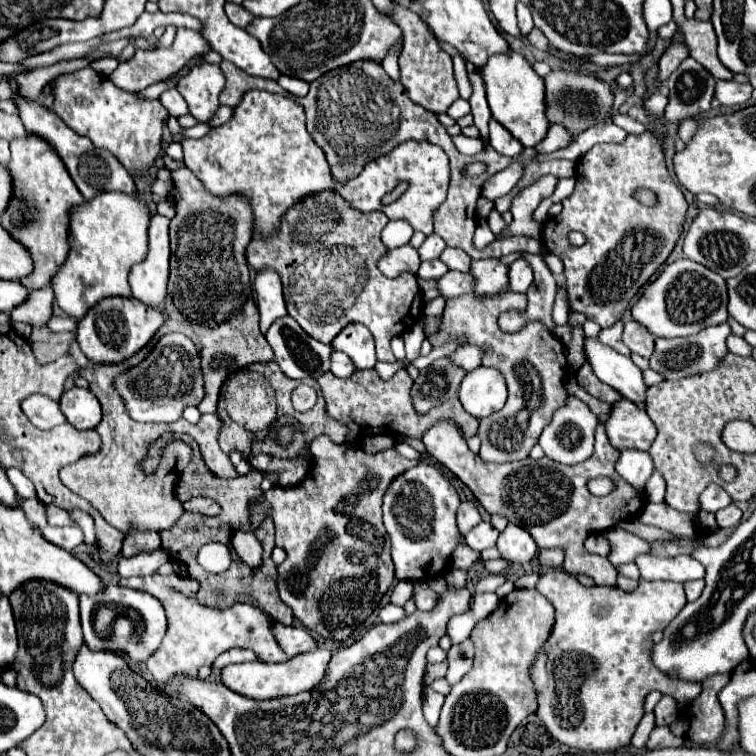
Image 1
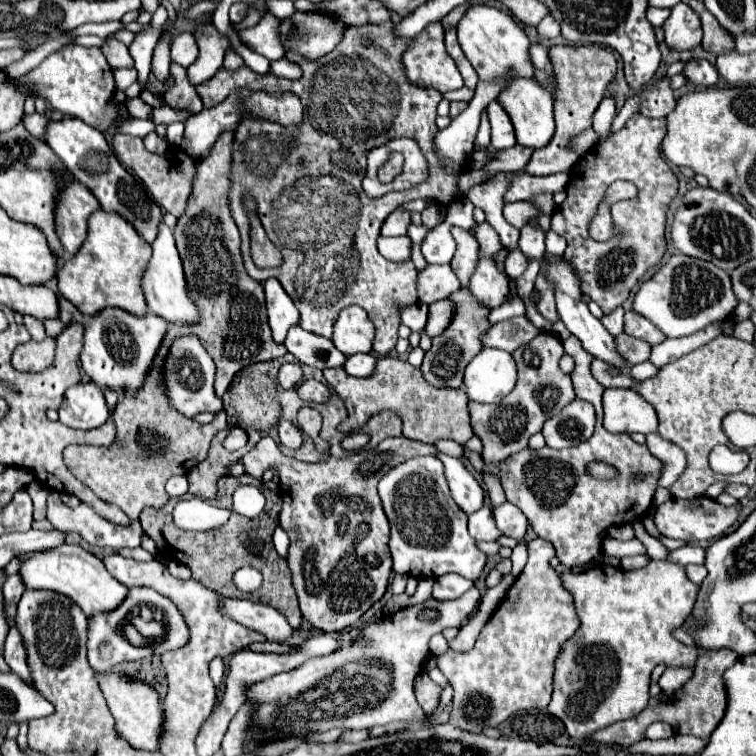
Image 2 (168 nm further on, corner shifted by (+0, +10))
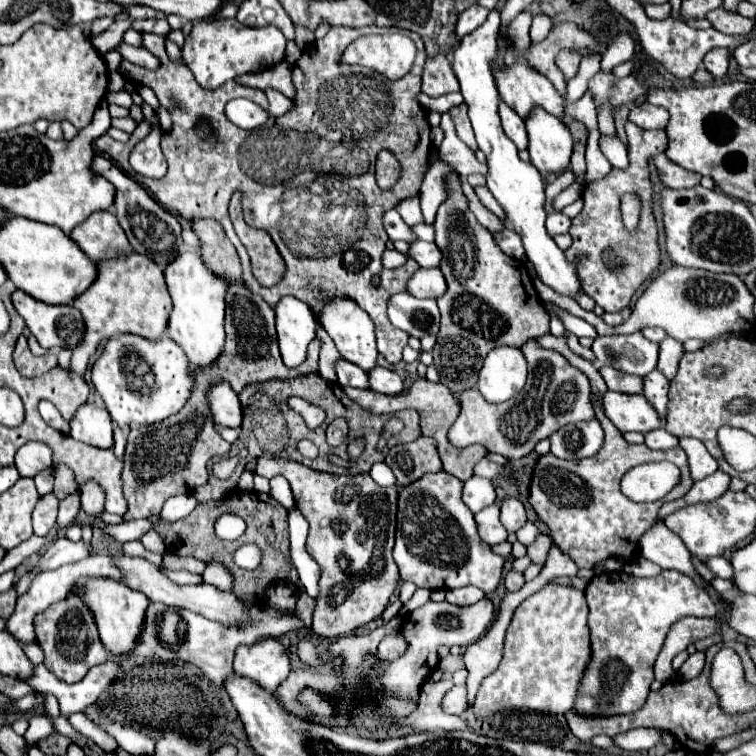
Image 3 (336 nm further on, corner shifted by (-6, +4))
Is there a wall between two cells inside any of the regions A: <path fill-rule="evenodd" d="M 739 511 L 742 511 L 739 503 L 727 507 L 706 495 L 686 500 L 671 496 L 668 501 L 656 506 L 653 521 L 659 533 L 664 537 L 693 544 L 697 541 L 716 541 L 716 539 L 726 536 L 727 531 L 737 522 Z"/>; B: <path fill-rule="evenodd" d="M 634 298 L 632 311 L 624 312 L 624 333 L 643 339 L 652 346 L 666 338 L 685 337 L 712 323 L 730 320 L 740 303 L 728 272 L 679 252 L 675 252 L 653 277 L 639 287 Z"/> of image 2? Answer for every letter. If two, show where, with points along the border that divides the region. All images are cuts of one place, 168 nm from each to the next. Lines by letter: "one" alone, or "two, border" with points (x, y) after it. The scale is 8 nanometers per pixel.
A: one
B: two, border (632, 310), (644, 315), (666, 337)

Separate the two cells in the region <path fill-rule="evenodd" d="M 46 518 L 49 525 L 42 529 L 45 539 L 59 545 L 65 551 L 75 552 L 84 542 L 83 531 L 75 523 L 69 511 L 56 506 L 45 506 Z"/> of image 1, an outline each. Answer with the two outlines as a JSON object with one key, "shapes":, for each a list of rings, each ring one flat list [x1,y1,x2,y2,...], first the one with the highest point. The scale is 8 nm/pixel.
{"shapes":[[[45,506,47,521,52,524,52,526,72,526,76,527,75,519,71,517,69,511,60,509,56,506]],[[49,523,47,527,42,529,42,532,45,539,48,539,50,543,59,545,65,551,75,552,84,543,83,531,79,528,79,526,52,526]]]}

